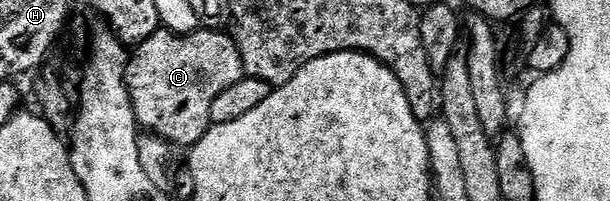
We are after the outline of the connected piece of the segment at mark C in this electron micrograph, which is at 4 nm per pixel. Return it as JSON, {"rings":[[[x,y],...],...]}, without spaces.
{"rings":[[[160,29],[155,35],[148,37],[148,41],[139,43],[137,47],[133,48],[132,54],[126,60],[125,72],[126,88],[130,94],[130,108],[134,110],[139,128],[145,129],[162,140],[166,140],[170,145],[179,143],[183,149],[189,149],[202,140],[204,133],[212,126],[210,121],[210,106],[212,105],[212,101],[216,101],[216,97],[220,97],[220,93],[224,93],[224,89],[228,89],[228,85],[236,85],[236,81],[240,81],[244,77],[242,58],[238,53],[238,46],[234,44],[233,38],[226,31],[208,31],[205,29],[196,30],[191,35],[173,35],[168,30]]]}

